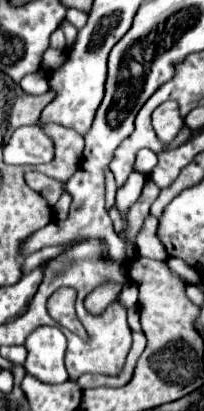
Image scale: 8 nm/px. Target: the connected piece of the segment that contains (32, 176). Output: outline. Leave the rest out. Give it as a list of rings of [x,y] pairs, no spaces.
[[[27,172],[25,174],[25,182],[35,188],[39,194],[43,194],[49,202],[49,206],[55,206],[57,200],[61,198],[61,192],[63,192],[63,184],[59,180],[53,180],[41,172]]]

